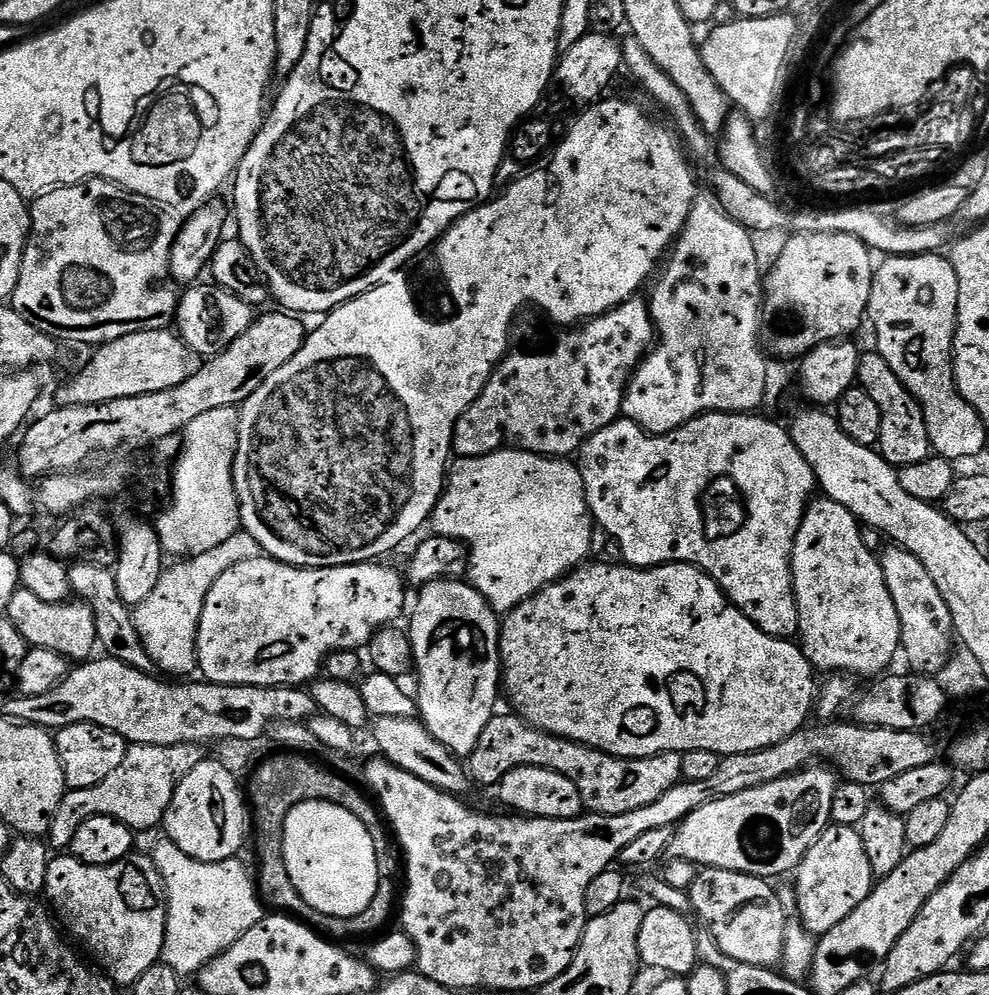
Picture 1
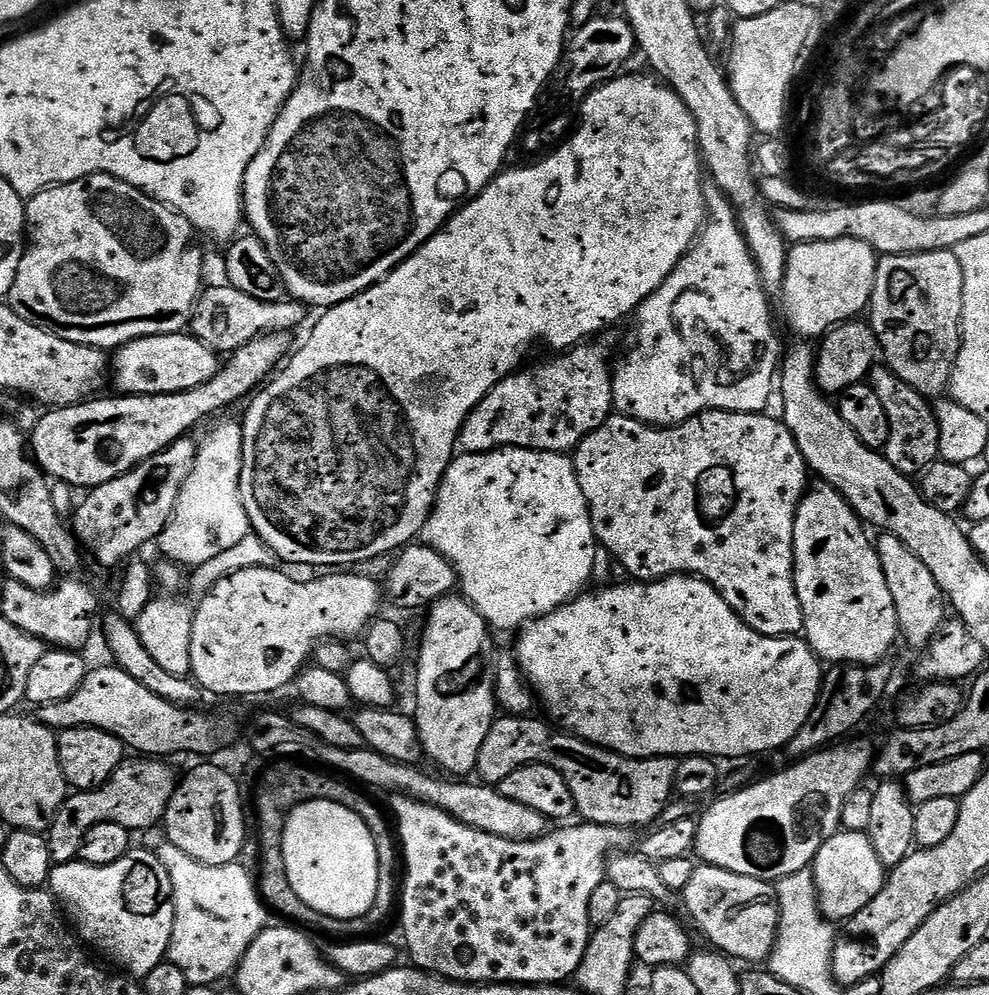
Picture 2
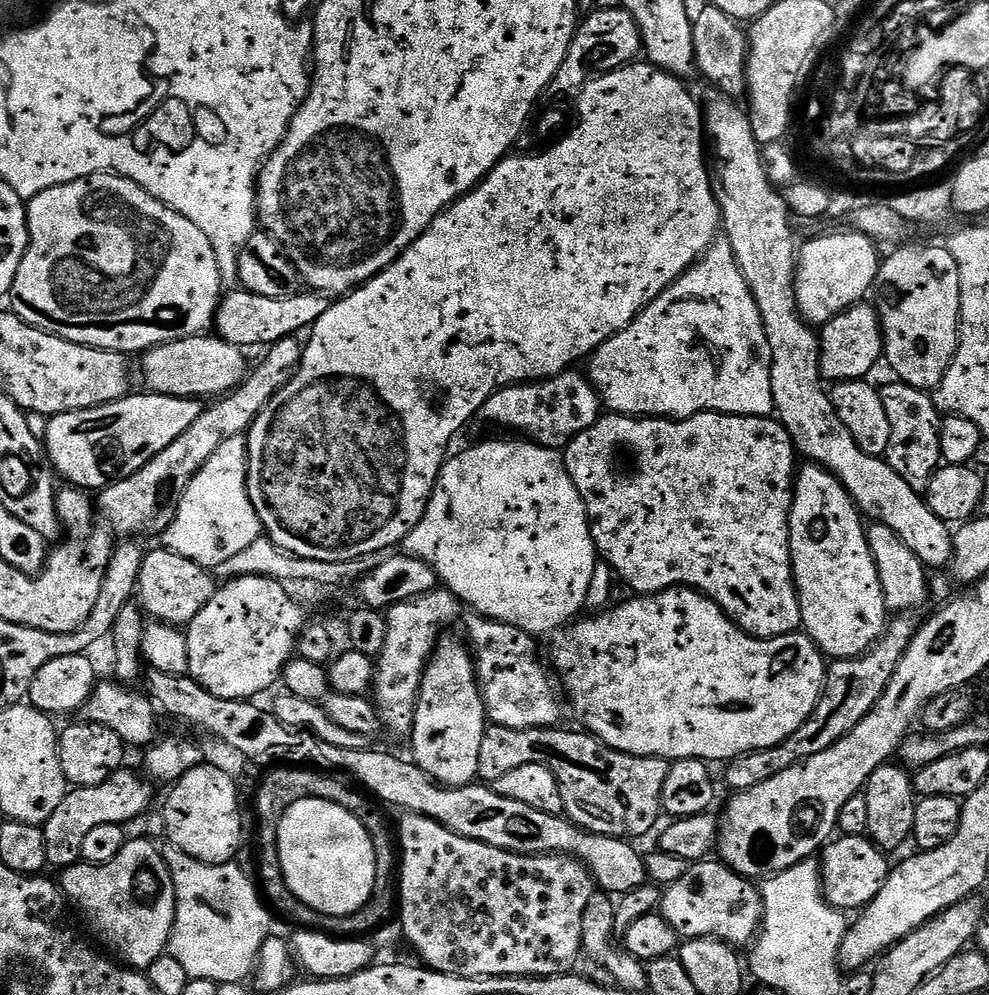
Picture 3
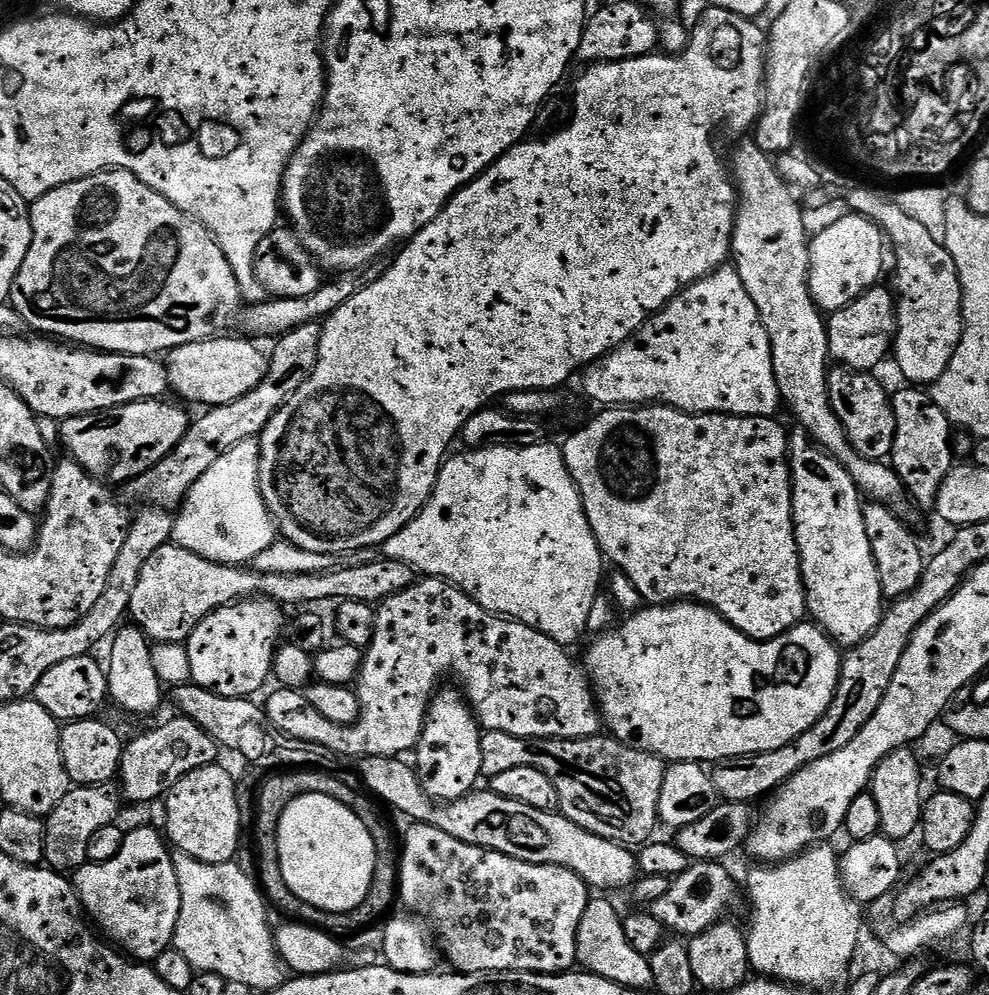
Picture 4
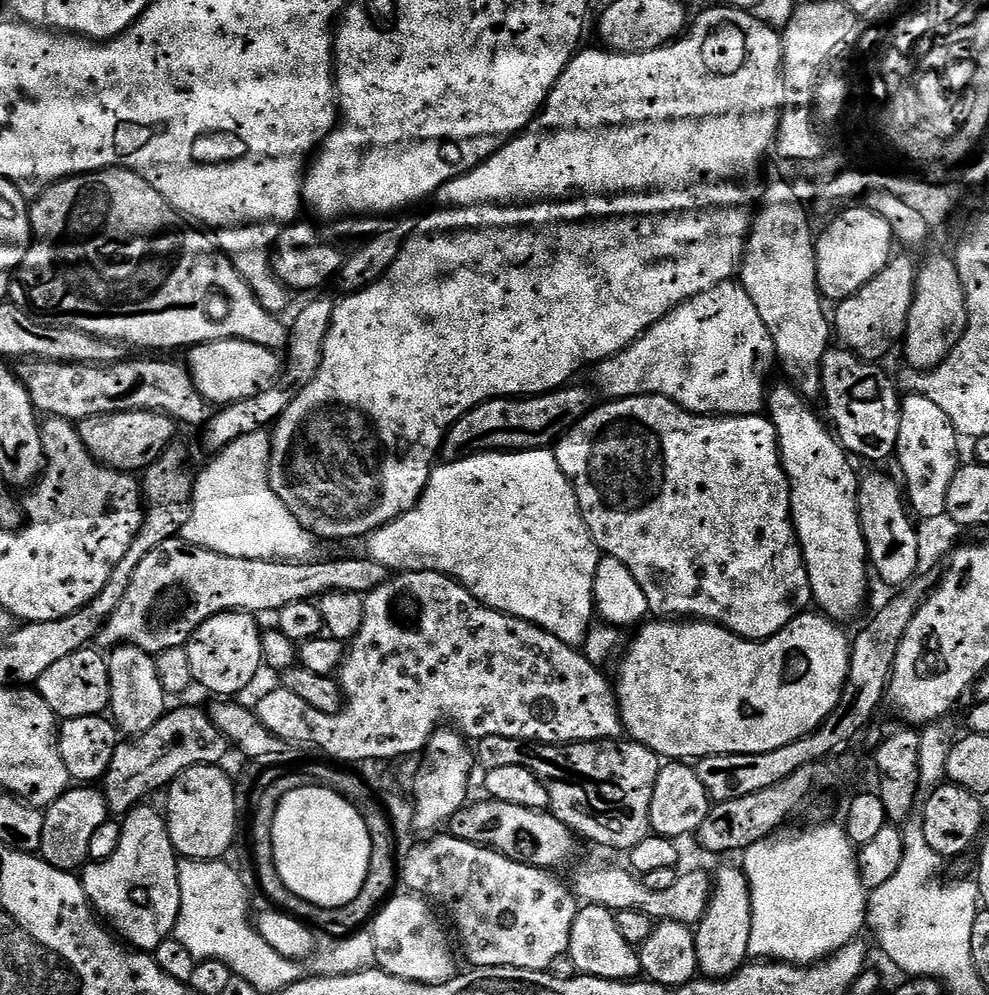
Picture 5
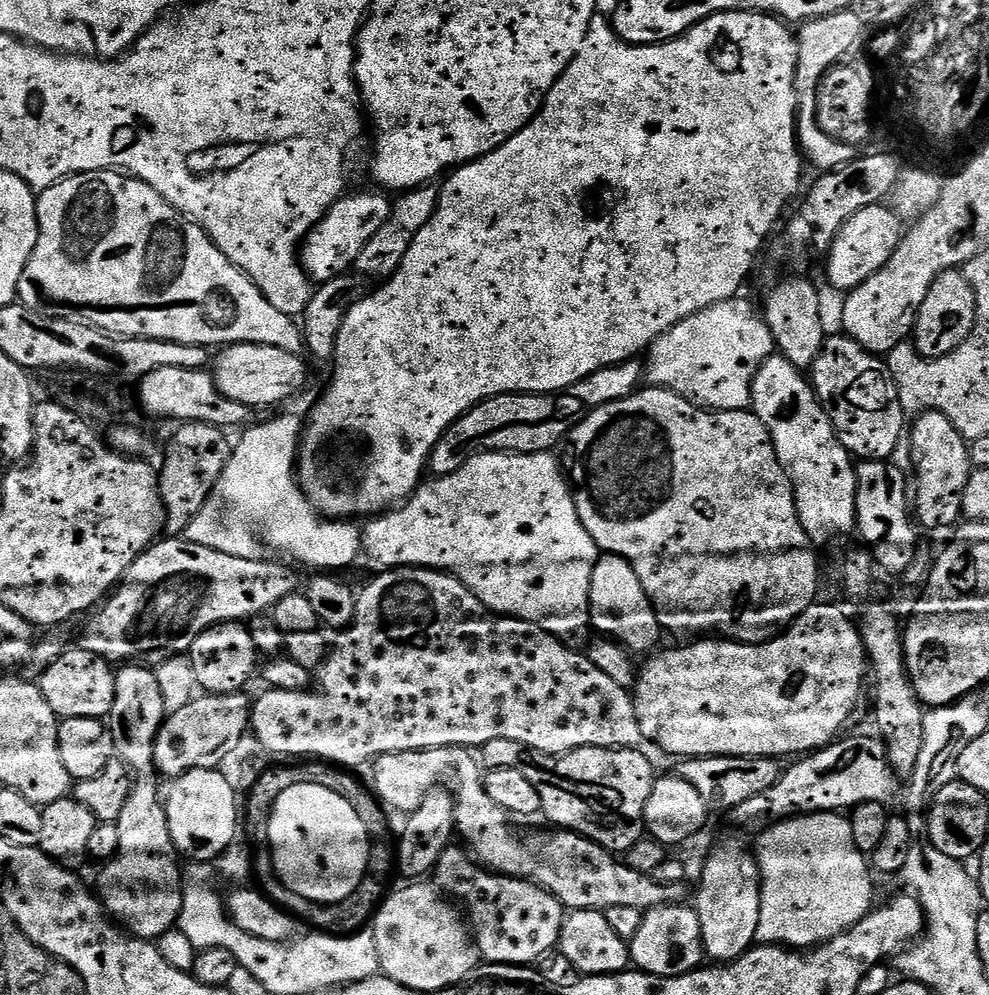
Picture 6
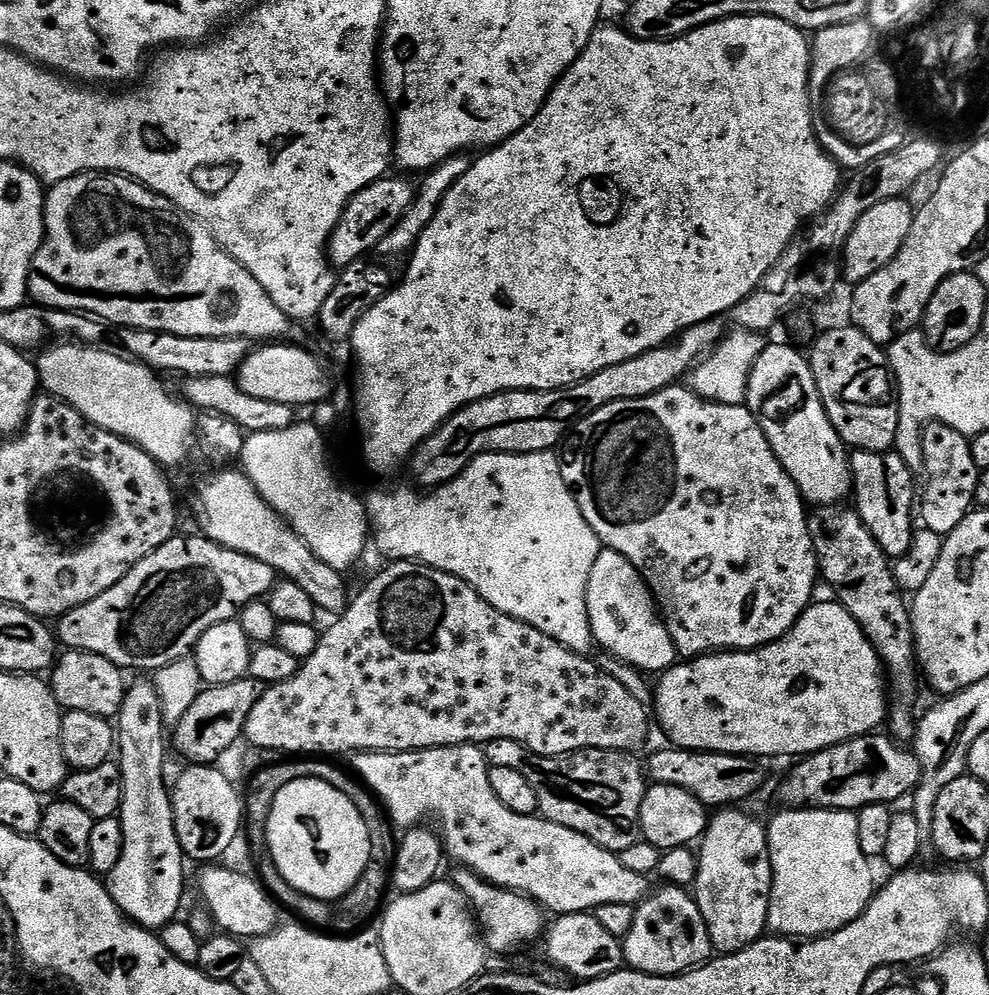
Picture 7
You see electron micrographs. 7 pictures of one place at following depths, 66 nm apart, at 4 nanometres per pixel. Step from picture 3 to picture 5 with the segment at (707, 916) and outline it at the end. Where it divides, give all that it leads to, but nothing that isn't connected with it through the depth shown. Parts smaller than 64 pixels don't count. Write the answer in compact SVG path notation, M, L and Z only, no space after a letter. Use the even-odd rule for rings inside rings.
M588 864L585 868L580 868L573 874L570 879L570 887L576 893L577 901L584 904L597 904L603 908L608 908L614 913L622 910L638 910L642 914L646 914L654 922L663 922L673 920L679 924L695 926L706 914L708 903L712 900L713 877L708 876L704 872L687 872L681 871L678 882L674 882L674 886L670 886L666 890L650 890L650 886L646 886L643 879L639 875L633 874L627 867L615 868L612 864Z

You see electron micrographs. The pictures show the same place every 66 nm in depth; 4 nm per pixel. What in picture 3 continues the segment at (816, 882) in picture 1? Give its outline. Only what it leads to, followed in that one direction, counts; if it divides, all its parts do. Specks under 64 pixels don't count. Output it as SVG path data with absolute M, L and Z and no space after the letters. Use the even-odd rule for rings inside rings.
M867 835L840 836L833 839L823 849L822 875L824 877L824 897L829 904L841 910L856 908L863 910L886 886L890 871L889 857L881 852Z

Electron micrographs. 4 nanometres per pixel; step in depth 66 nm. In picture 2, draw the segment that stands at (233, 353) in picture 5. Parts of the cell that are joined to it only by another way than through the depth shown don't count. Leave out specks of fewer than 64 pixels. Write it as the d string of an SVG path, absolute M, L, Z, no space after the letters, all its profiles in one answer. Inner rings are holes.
M175 332L174 334L162 334L161 336L151 336L150 338L138 338L134 342L124 344L115 349L116 361L111 361L110 368L116 371L117 393L125 396L165 396L175 392L185 392L194 390L194 386L202 386L214 378L214 374L222 367L221 357L210 346L202 343L197 336Z

